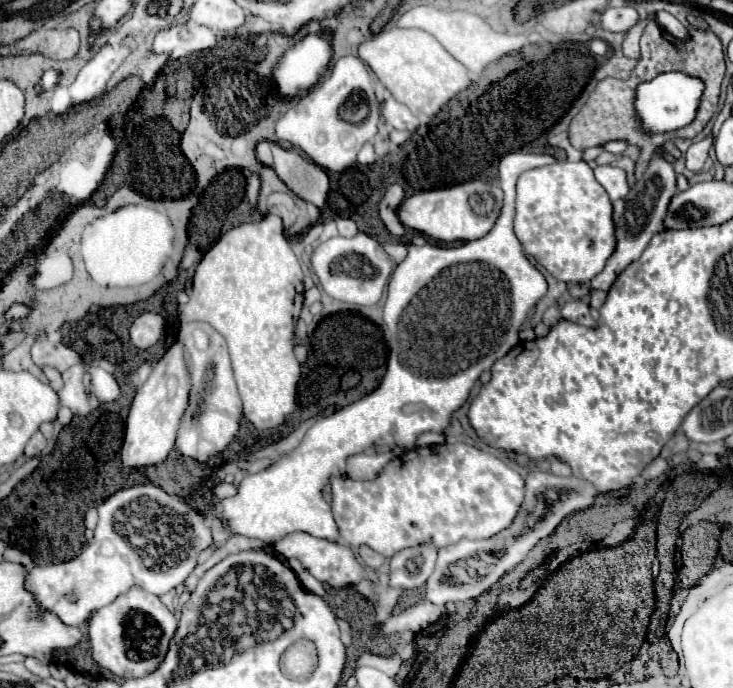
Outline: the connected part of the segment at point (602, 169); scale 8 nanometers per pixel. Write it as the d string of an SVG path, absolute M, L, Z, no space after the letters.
M599 165L595 167L595 179L605 187L611 201L623 199L629 193L627 173L615 165Z

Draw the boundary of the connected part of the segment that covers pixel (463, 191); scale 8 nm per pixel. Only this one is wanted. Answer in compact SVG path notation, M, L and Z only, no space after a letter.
M467 181L461 185L419 191L411 197L405 197L397 209L399 221L413 231L419 231L437 241L471 241L487 235L499 217L499 209L503 203L503 191L493 183L483 181Z

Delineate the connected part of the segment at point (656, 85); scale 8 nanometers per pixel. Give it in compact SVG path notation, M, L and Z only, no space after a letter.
M683 71L659 73L651 81L643 81L635 87L635 117L639 119L639 129L645 135L659 135L687 127L699 109L705 83L701 77L687 75Z

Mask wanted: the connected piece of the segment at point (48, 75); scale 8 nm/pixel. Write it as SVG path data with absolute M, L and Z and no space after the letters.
M45 71L43 77L39 79L39 83L35 85L35 91L37 93L45 93L45 91L53 89L57 83L59 83L59 73L57 71Z

